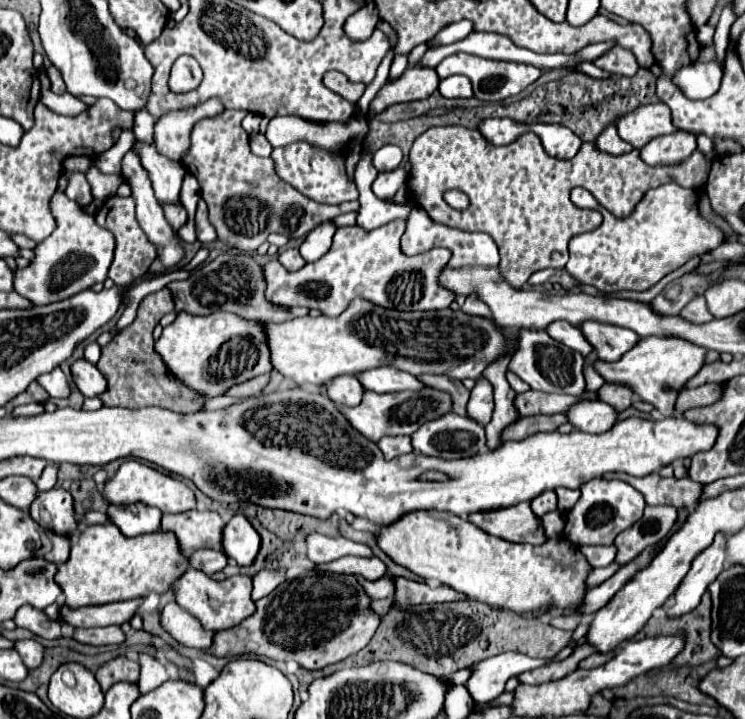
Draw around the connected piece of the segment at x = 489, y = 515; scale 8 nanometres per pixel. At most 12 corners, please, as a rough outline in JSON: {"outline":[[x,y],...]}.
{"outline":[[529,502],[473,512],[469,522],[507,542],[543,544]]}

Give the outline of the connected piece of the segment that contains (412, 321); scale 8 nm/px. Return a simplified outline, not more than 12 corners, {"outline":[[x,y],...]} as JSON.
{"outline":[[355,298],[335,318],[263,324],[297,384],[393,366],[477,380],[493,320]]}

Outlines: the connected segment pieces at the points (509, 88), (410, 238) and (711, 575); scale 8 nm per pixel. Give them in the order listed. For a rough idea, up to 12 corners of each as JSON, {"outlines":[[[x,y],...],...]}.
{"outlines":[[[457,52],[435,72],[463,74],[475,98],[503,102],[533,84],[541,70]],[[419,206],[406,219],[401,250],[451,250],[449,266],[495,266],[487,234],[449,228]],[[723,534],[693,560],[673,594],[669,618],[697,608],[725,566]]]}

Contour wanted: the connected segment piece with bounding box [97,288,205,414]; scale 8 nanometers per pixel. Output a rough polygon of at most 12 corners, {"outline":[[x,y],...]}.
{"outline":[[167,288],[149,294],[131,326],[103,348],[103,406],[197,412],[153,350],[173,312]]}

